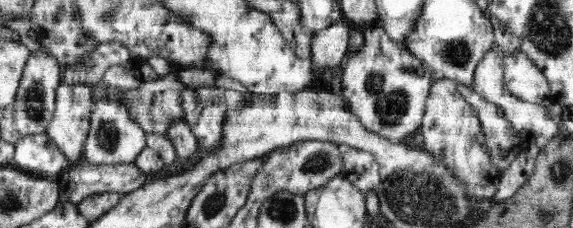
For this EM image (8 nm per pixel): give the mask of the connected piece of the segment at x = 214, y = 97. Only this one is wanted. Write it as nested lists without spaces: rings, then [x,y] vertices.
[[[215,86],[181,88],[180,106],[184,110],[184,120],[204,150],[216,149],[221,144],[226,104],[239,95]]]

